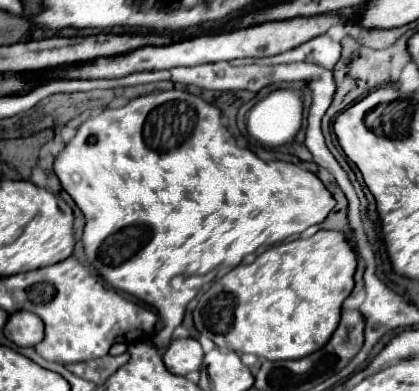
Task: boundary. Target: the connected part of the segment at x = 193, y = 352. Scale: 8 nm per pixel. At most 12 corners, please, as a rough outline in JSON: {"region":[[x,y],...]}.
{"region":[[192,337],[172,339],[162,359],[172,373],[200,369],[204,351]]}

